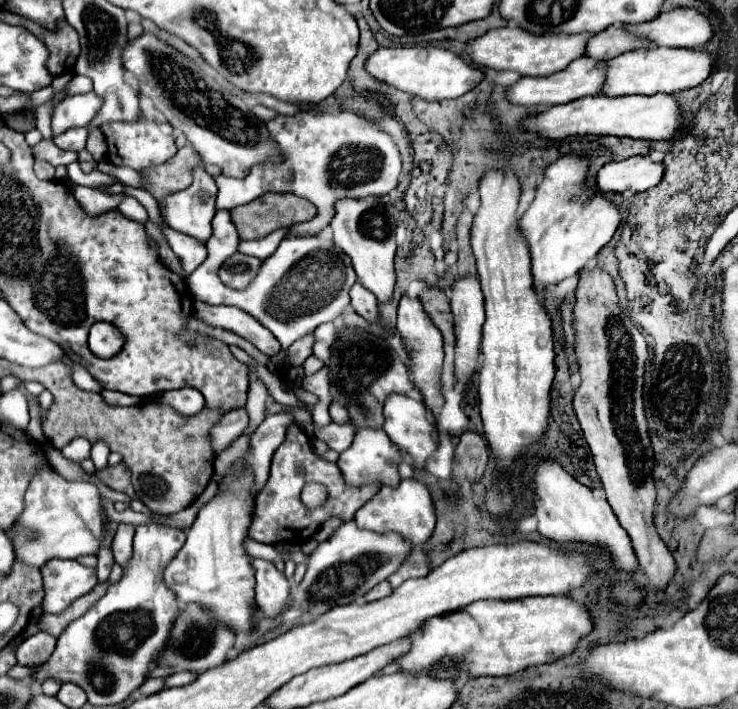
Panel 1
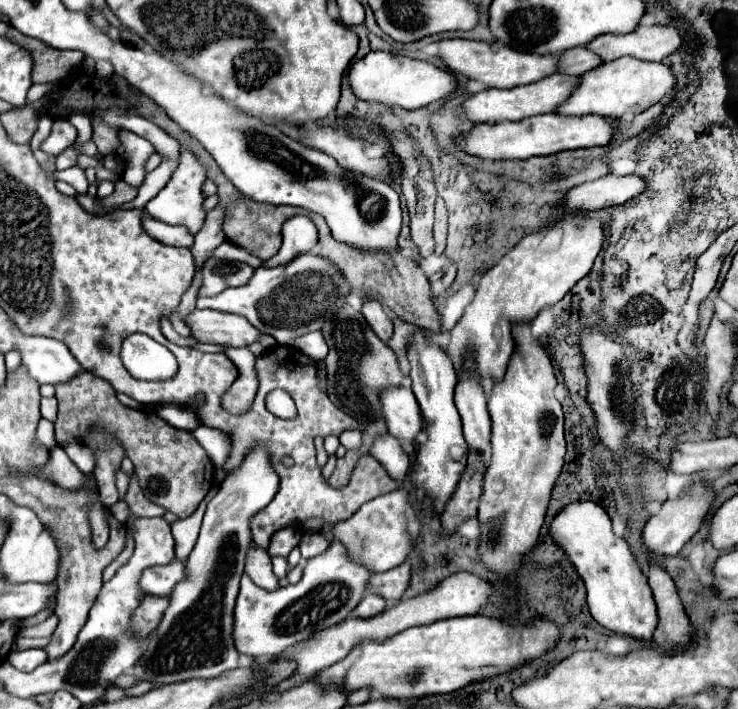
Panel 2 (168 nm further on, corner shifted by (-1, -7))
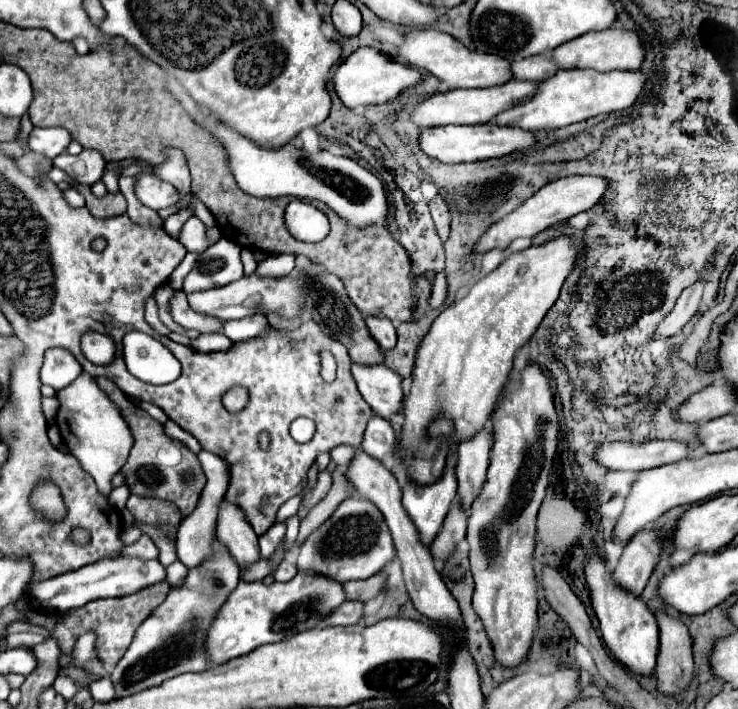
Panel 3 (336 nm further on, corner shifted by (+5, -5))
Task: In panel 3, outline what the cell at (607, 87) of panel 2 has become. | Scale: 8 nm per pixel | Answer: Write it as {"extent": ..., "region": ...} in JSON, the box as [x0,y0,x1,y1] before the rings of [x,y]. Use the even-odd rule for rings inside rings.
{"extent":[489,70,645,132],"region":[[[559,70],[551,78],[539,84],[537,94],[519,106],[513,106],[511,110],[505,110],[489,120],[489,124],[495,126],[513,126],[527,132],[547,132],[557,130],[575,122],[583,122],[587,118],[593,118],[597,114],[609,114],[615,110],[629,108],[637,96],[643,90],[645,74],[639,70],[613,70],[613,72],[597,72],[597,70]]]}

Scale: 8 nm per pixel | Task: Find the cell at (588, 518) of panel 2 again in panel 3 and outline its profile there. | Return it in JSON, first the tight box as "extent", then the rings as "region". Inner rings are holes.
{"extent":[585,552,659,676],"region":[[[591,552],[591,558],[585,566],[587,582],[591,586],[591,604],[595,610],[595,616],[601,624],[601,636],[615,656],[619,664],[623,664],[627,670],[639,674],[639,676],[651,676],[657,664],[657,650],[659,650],[659,626],[655,616],[647,610],[647,606],[641,602],[639,596],[633,596],[619,588],[617,584],[609,582],[605,578],[605,562],[597,556],[597,552]]]}

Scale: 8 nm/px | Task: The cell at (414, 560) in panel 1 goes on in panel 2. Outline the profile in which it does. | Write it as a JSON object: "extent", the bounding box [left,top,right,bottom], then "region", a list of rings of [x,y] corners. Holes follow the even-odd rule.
{"extent":[369,562,411,602],"region":[[[403,562],[401,566],[395,566],[387,572],[373,574],[369,580],[369,592],[383,596],[387,602],[397,602],[409,588],[409,580],[411,580],[411,564]]]}

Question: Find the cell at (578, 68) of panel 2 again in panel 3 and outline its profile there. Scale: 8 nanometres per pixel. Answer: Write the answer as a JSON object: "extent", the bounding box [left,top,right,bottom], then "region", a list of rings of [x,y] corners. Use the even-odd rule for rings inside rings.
{"extent":[511,54,557,82],"region":[[[549,54],[529,56],[521,60],[511,62],[513,80],[529,80],[529,82],[541,82],[557,72],[555,62],[549,58]]]}

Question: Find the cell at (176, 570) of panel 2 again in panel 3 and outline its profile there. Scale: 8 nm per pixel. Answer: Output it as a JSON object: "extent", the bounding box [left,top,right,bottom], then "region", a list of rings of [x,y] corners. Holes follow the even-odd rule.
{"extent":[31,556,165,612],"region":[[[119,556],[119,558],[89,564],[81,570],[67,572],[57,578],[49,578],[45,582],[37,582],[35,586],[31,586],[31,596],[33,596],[35,604],[39,604],[45,610],[65,612],[69,608],[79,608],[91,600],[127,596],[127,594],[133,594],[145,586],[153,586],[163,580],[165,580],[165,568],[161,566],[159,560],[141,560],[141,558]]]}

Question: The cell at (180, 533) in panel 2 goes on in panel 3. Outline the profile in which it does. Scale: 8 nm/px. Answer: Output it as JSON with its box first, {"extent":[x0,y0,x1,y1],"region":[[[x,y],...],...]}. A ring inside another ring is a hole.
{"extent":[167,560,187,586],"region":[[[179,560],[173,566],[167,568],[167,582],[171,586],[183,586],[185,584],[185,576],[187,576],[187,568]]]}

